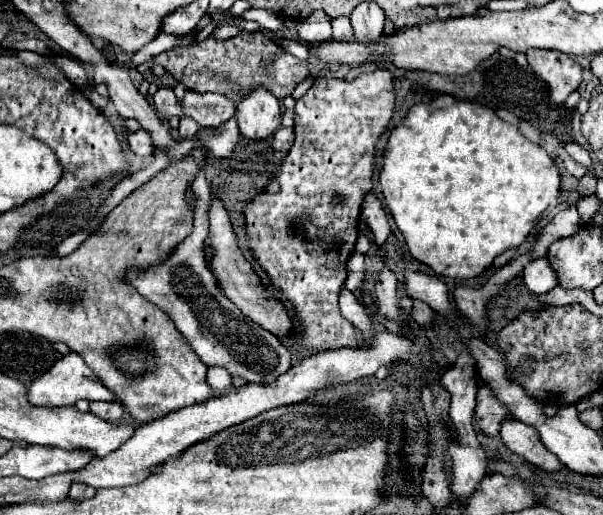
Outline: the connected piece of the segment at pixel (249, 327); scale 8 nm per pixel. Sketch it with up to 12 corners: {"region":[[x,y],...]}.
{"region":[[193,183],[193,233],[125,283],[171,315],[205,365],[249,383],[291,353],[217,291],[203,257],[211,201]]}

